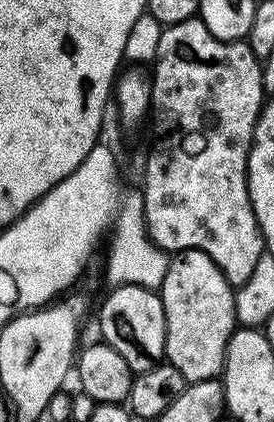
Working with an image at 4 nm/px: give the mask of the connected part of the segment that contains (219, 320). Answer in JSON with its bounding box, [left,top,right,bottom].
[160,249,236,383]

